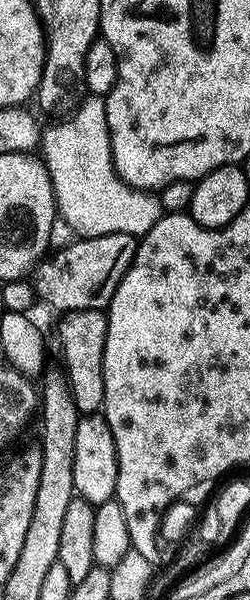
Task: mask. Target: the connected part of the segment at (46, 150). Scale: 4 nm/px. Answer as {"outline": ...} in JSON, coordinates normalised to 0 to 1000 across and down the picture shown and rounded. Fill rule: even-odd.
{"outline":[[[352,157],[296,188],[224,205],[236,205],[224,212],[204,212],[192,218],[184,213],[168,220],[164,263],[188,275],[204,313],[220,318],[220,343],[248,370],[256,365],[316,395],[404,395],[436,388],[568,395],[596,382],[612,382],[612,375],[628,375],[628,368],[660,353],[636,340],[632,323],[540,317],[480,295],[460,280],[436,228],[424,163],[408,158]]]}

